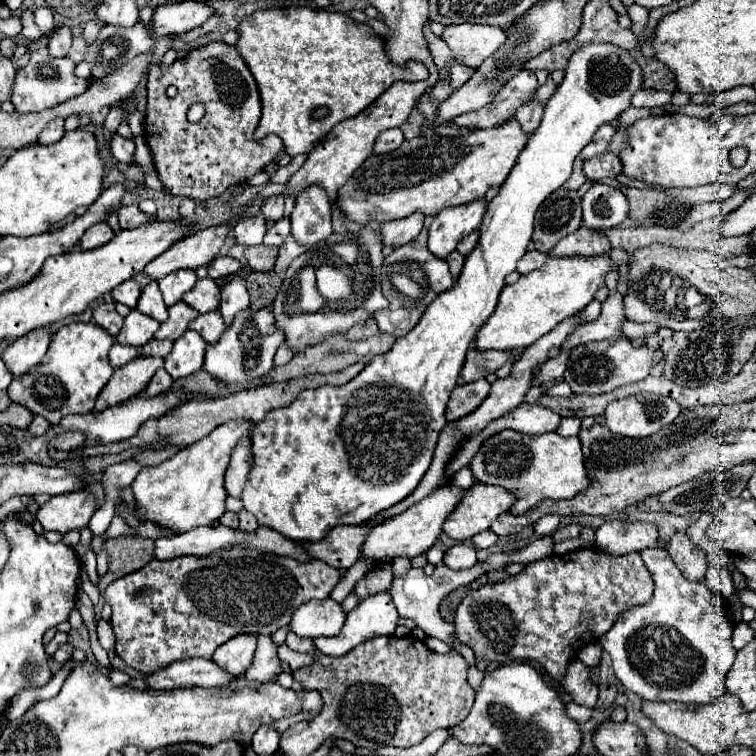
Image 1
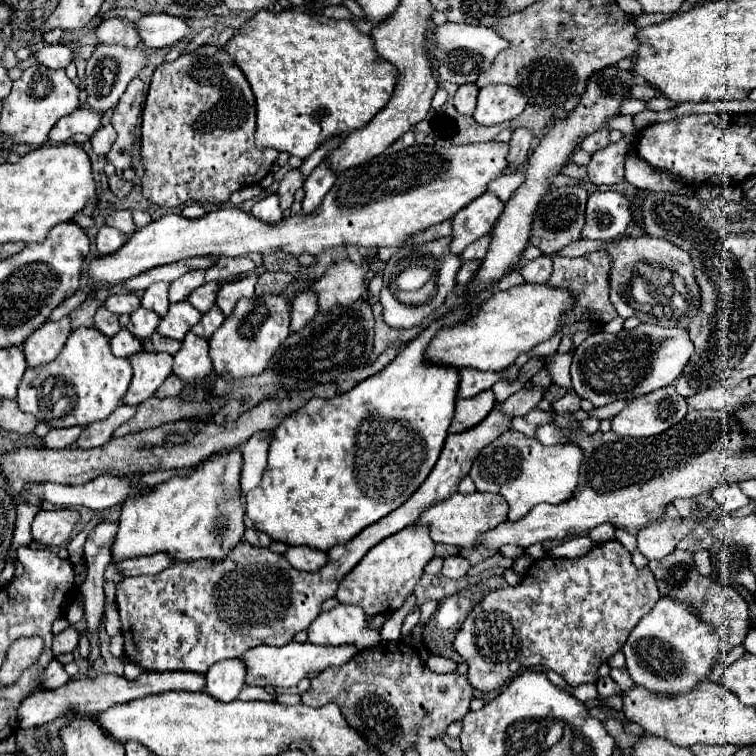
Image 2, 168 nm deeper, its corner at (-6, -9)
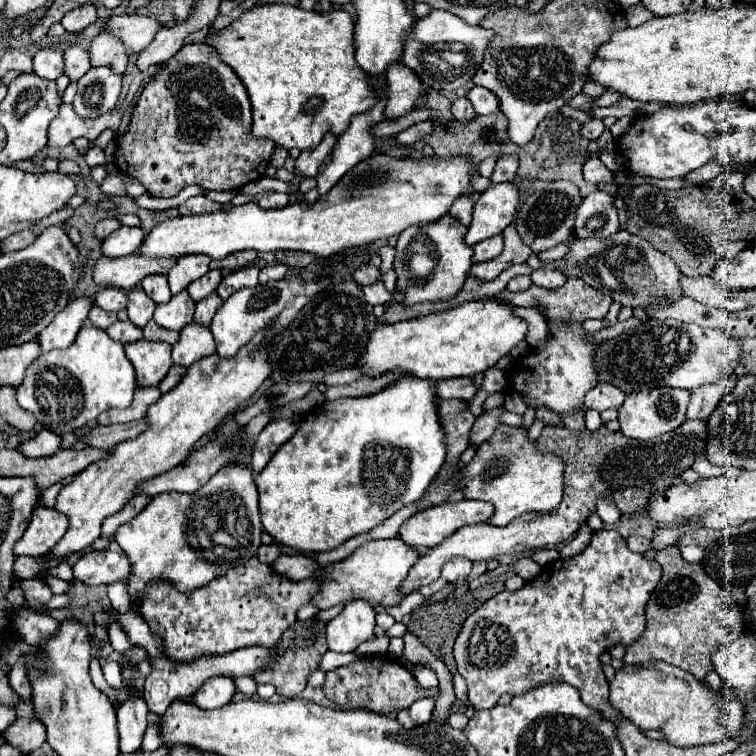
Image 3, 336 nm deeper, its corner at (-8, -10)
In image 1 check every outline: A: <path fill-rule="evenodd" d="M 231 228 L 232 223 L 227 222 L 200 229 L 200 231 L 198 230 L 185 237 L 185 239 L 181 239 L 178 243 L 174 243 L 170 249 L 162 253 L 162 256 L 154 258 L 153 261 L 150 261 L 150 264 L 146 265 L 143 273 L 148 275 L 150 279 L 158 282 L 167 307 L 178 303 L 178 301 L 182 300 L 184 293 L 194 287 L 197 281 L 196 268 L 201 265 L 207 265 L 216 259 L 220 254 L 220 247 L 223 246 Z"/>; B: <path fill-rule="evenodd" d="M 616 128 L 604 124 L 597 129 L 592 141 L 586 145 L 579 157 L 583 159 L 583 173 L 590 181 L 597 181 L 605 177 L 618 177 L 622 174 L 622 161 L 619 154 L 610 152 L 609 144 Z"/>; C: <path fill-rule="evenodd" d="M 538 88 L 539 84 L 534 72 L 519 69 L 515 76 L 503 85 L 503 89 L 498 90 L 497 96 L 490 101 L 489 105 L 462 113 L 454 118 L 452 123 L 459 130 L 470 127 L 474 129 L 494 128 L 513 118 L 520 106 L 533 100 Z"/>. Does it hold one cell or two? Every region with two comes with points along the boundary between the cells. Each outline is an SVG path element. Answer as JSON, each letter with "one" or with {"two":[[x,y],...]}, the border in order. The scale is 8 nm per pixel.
{"A":{"two":[[194,270],[192,268],[179,268],[156,281]]},"B":{"two":[[609,150],[596,155],[583,160]]},"C":"one"}

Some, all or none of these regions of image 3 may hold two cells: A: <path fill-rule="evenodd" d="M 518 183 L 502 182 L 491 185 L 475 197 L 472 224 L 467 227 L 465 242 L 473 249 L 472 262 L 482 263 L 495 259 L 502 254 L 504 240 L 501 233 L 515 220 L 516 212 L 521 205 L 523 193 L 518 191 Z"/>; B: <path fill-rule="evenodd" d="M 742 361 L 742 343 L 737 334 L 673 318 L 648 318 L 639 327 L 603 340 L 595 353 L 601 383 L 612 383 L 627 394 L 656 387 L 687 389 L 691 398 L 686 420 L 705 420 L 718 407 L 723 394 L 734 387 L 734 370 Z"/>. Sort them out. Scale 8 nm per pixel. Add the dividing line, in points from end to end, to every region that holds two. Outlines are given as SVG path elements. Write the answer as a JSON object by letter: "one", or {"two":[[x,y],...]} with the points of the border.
{"A":{"two":[[500,235],[494,234],[489,236],[471,247]]},"B":{"two":[[733,374],[728,374],[724,378],[698,386],[689,392]]}}

